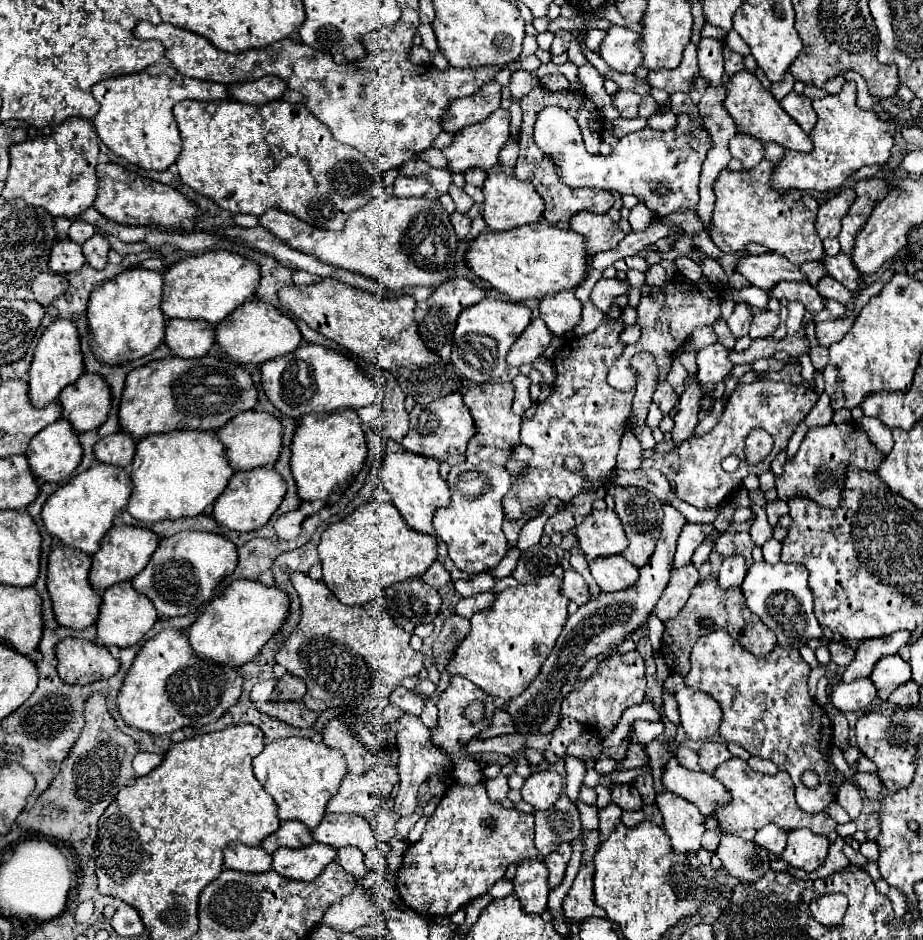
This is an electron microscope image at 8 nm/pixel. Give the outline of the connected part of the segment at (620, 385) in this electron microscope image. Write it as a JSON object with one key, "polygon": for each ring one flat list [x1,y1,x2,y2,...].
{"polygon":[[677,274,673,280,671,280,671,292,667,292,669,288,649,288,649,286,643,286,643,292,641,292,641,302,637,306,637,324,641,326,641,338,639,342,631,344,625,348,623,356,611,366,609,370,609,384,617,390,629,390,629,388,635,388,637,386,637,378,629,366,629,360,633,354,641,352,641,350,649,350,655,354,655,360,659,364,659,368,669,368,671,366,671,360,669,356,679,350,687,338,691,336,691,332,697,328,697,326,703,326,703,324,713,324,715,320,719,320,721,312,719,312,719,298,717,300,707,300,699,294,697,286,683,278,681,274]]}

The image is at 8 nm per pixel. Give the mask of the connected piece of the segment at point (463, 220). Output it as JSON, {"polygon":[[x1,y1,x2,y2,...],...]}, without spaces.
{"polygon":[[453,212,451,214,451,224,455,228,455,234,459,240,465,240,467,234,469,234,469,228,471,228,471,218,465,216,465,214,459,214,459,212]]}

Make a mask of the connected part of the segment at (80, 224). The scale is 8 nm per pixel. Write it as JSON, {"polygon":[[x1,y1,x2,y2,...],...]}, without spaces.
{"polygon":[[73,220,71,228,69,228,69,238,71,238,73,242,77,242,77,244,83,244,83,242,87,242,95,232,97,232,97,228,95,228,93,224,89,224,89,222,85,222,85,220]]}

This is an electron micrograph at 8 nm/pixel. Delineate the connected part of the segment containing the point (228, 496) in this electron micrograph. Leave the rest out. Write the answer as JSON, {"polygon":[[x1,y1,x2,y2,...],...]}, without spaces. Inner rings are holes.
{"polygon":[[255,468,255,470,235,472,229,486,213,506,213,518,227,530,237,530,237,532,257,530,263,524,267,524,271,514,279,508,285,492,287,492,287,484,273,468]]}

